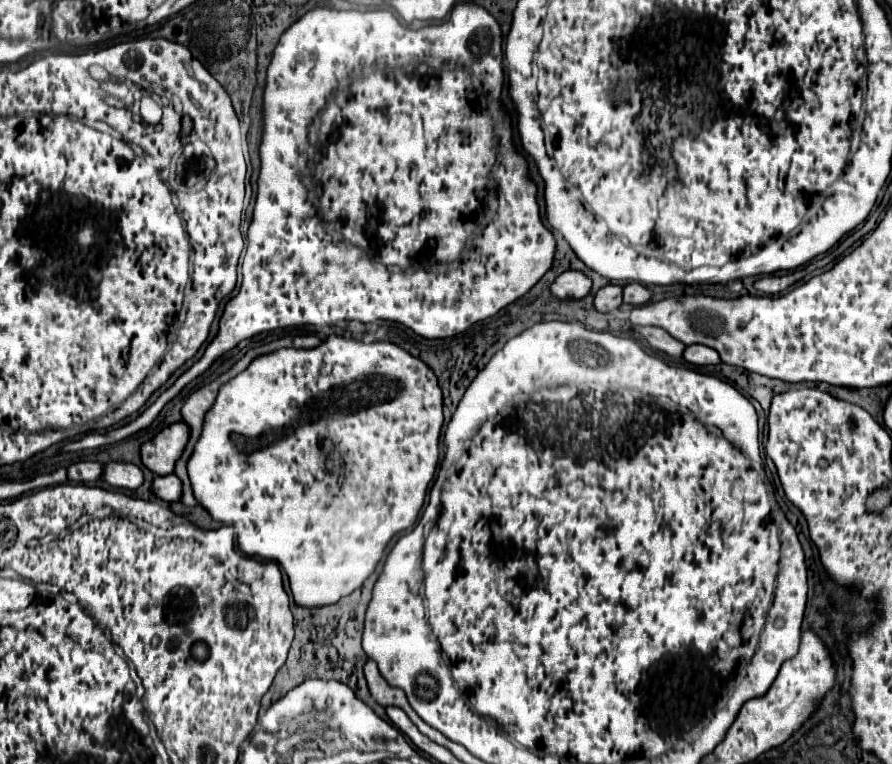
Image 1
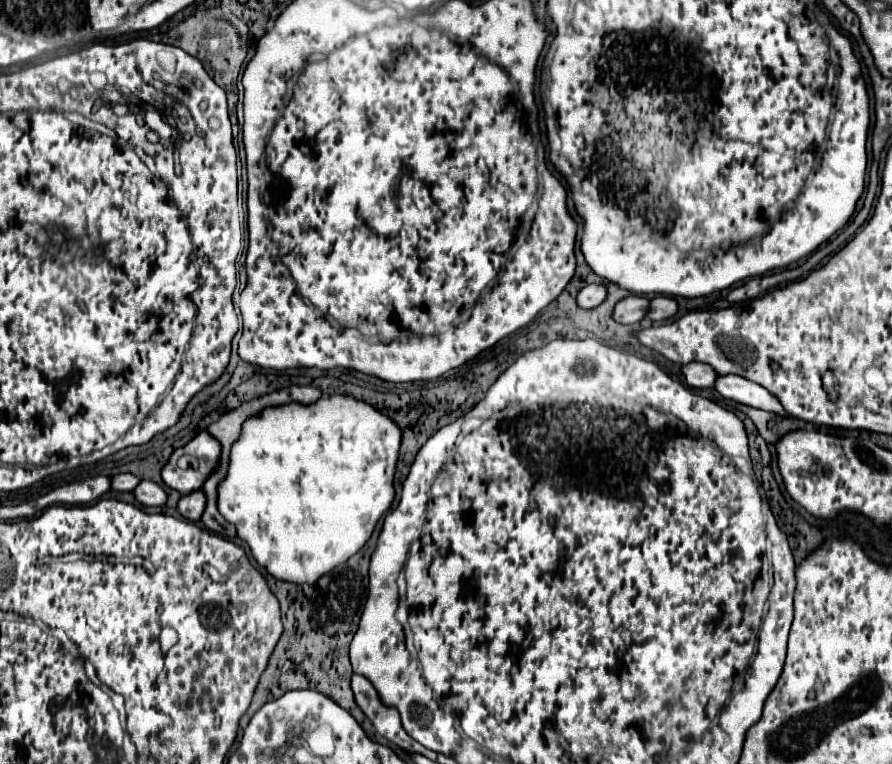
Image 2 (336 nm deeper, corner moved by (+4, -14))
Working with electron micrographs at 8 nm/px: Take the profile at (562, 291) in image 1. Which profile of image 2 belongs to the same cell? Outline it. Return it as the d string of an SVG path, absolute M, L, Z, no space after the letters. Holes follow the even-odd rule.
M590 284L578 292L578 306L582 308L596 308L606 300L606 286Z

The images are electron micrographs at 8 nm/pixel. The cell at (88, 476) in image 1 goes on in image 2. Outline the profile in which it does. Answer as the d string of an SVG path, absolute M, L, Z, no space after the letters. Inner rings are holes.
M118 474L112 478L112 490L120 490L120 492L132 492L138 484L140 478L136 478L134 474Z

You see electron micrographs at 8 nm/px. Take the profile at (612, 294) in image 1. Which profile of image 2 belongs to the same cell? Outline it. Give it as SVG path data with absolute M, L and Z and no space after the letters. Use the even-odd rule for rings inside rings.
M628 296L620 300L614 308L614 320L620 324L634 324L642 322L650 308L650 298L646 296Z

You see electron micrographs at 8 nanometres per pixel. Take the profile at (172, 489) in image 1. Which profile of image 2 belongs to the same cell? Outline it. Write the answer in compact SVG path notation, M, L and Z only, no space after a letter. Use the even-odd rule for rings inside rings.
M196 490L194 494L186 494L186 496L182 496L180 502L178 502L180 514L182 514L184 518L192 520L192 522L200 520L204 508L206 508L206 494L204 494L202 490Z

